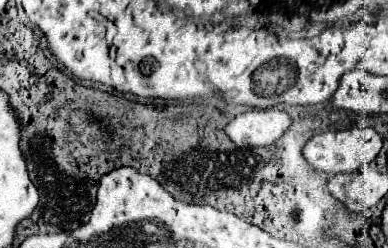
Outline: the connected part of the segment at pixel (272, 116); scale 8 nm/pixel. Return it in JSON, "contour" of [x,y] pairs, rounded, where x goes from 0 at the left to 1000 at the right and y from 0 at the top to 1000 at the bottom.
{"contour":[[[649,440],[608,464],[582,504],[582,536],[613,593],[675,593],[727,552],[747,496],[753,480],[732,440]]]}

